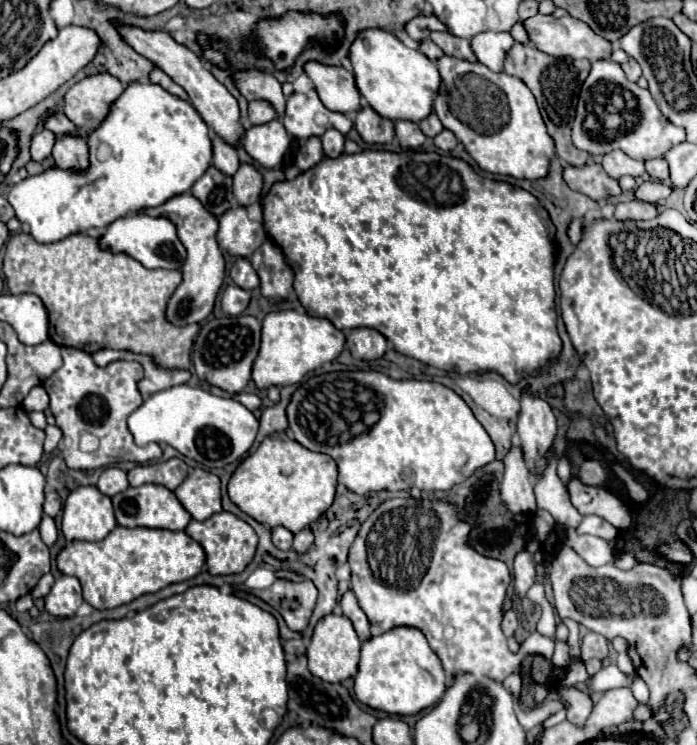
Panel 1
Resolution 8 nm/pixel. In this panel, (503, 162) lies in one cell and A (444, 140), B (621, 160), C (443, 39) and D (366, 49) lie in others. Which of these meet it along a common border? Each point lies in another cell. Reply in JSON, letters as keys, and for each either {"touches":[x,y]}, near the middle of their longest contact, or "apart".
{"A":{"touches":[453,134]},"B":"apart","C":{"touches":[460,58]},"D":{"touches":[439,87]}}

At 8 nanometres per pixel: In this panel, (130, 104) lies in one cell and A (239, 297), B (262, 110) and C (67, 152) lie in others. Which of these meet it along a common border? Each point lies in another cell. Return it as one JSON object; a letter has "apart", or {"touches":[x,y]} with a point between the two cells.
{"A":"apart","B":"apart","C":{"touches":[79,171]}}

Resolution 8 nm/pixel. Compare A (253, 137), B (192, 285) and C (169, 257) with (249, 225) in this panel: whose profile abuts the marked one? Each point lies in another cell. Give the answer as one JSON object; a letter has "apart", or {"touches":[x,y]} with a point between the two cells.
{"A":"apart","B":{"touches":[216,239]},"C":"apart"}

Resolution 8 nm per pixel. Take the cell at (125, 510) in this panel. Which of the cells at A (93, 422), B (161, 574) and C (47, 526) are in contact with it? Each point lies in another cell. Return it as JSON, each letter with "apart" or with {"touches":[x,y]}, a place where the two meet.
{"A":"apart","B":{"touches":[150,527]},"C":"apart"}

